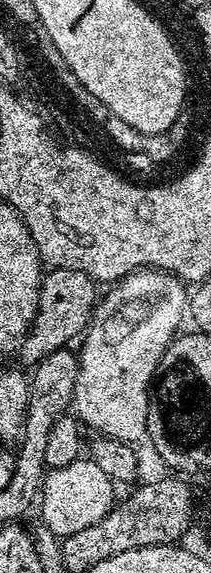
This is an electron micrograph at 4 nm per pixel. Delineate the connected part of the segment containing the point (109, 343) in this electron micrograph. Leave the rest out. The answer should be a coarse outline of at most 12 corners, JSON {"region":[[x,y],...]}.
{"region":[[176,275],[109,285],[79,343],[71,409],[132,444],[185,321]]}

